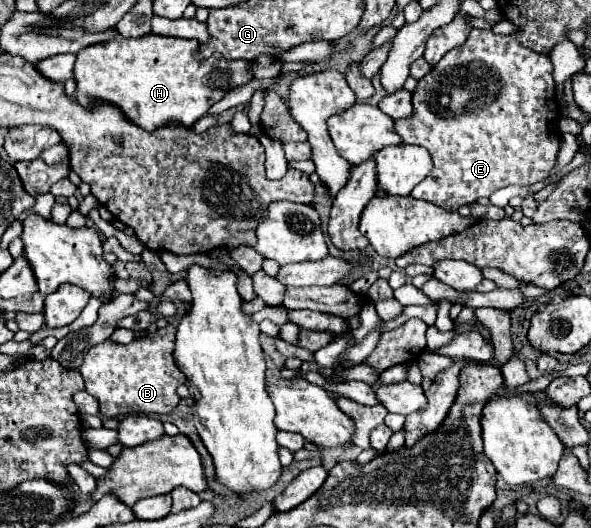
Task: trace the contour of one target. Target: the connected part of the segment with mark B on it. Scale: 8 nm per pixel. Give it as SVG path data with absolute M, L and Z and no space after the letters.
M167 324L165 328L157 328L147 332L147 336L133 340L131 344L117 344L113 340L105 340L97 346L93 346L83 364L79 366L79 372L85 380L85 390L99 400L99 410L107 418L119 418L127 414L169 414L177 402L177 386L185 384L183 372L175 366L173 360L173 342L175 342L175 326Z

